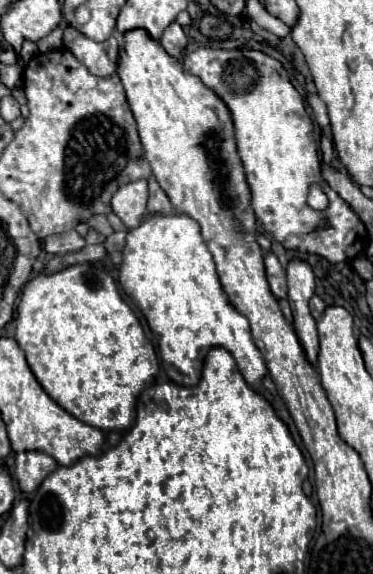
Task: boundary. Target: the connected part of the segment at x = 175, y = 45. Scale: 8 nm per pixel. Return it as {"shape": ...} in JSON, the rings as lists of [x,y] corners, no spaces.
{"shape":[[[172,21],[172,23],[164,29],[164,33],[162,33],[162,37],[160,37],[160,45],[162,45],[162,47],[166,49],[166,53],[172,55],[172,57],[182,57],[186,43],[188,43],[188,39],[186,39],[182,27],[180,27],[176,21]]]}

